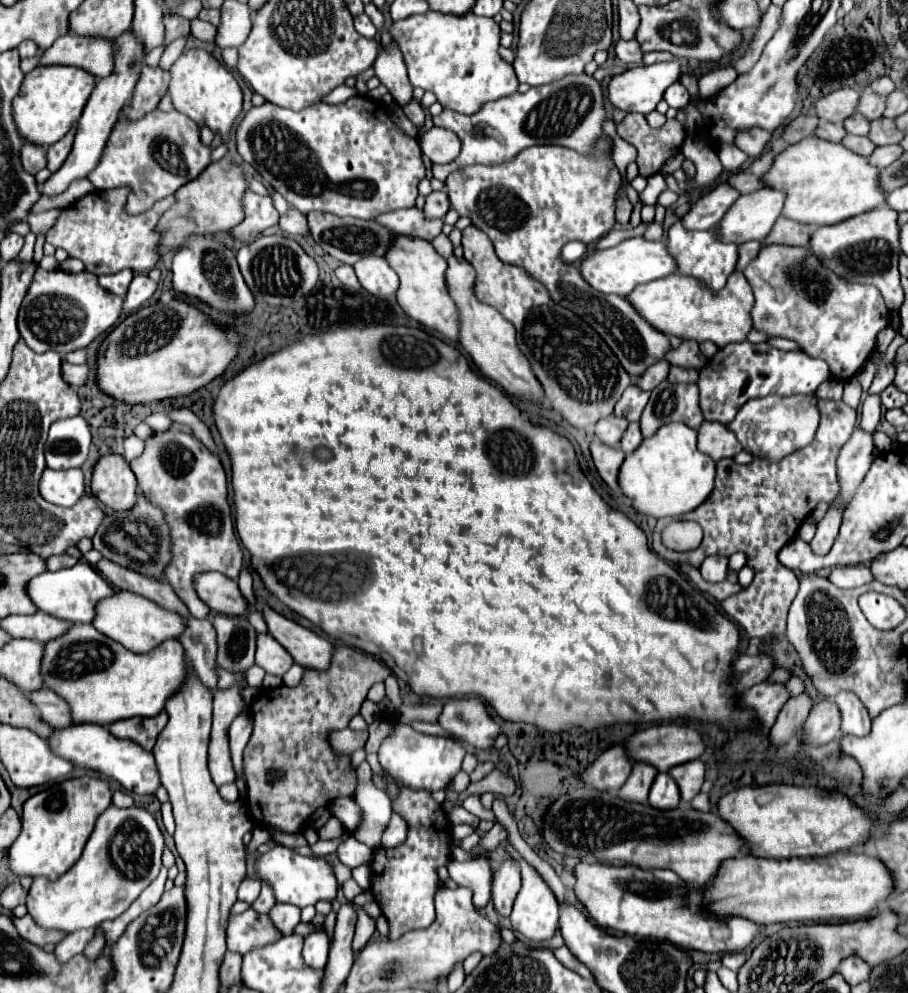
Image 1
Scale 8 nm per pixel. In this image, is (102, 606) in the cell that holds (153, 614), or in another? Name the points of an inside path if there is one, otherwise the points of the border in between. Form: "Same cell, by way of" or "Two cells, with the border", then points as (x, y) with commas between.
Same cell, by way of (153, 613)

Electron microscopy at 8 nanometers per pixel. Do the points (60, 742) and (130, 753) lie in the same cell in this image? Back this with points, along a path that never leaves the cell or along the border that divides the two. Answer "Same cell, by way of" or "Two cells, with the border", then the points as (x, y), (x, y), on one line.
Same cell, by way of (95, 743)

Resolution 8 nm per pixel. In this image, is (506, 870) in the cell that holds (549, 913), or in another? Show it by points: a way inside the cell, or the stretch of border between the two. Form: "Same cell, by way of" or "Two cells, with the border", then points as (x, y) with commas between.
Two cells, with the border (508, 920), (513, 910), (514, 900), (522, 887), (522, 875), (519, 864), (517, 860), (512, 860)

